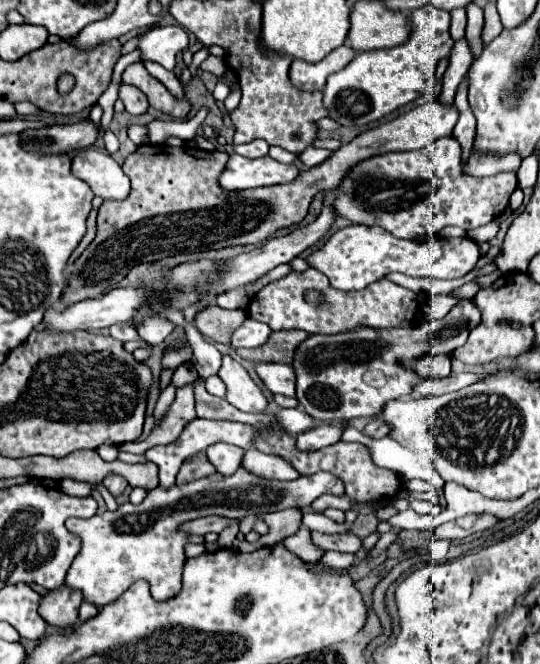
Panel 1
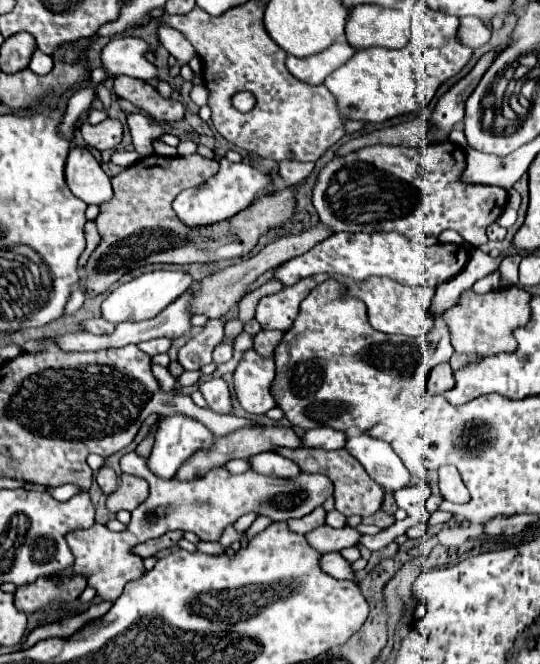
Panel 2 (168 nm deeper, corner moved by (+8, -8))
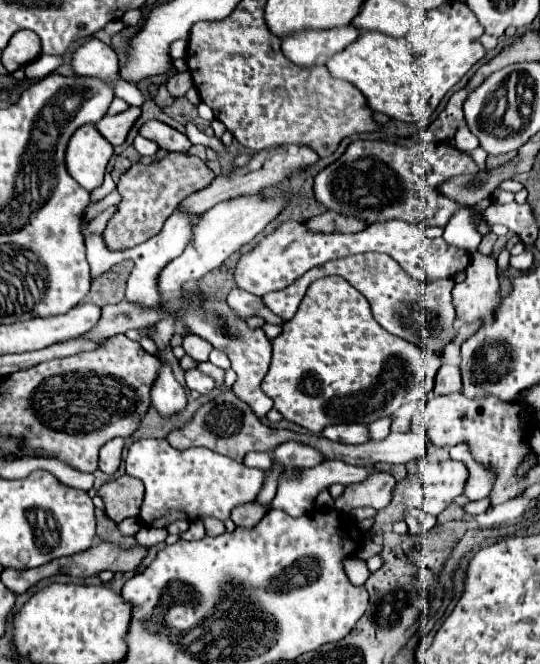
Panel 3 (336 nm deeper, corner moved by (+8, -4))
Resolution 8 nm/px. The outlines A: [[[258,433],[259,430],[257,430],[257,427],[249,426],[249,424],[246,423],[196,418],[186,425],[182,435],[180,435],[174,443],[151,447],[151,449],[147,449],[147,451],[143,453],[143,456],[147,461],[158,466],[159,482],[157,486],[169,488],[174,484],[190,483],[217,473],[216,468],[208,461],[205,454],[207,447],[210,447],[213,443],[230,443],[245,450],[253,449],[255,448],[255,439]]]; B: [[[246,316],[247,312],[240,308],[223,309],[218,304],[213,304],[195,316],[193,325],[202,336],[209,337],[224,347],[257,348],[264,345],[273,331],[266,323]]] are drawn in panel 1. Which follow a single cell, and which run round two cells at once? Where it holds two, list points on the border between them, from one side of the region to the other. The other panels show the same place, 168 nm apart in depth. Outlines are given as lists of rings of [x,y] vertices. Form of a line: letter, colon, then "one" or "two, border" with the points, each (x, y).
A: two, border (204, 452), (195, 453), (178, 469), (174, 480), (175, 483)
B: two, border (246, 317), (232, 332), (230, 338), (231, 345)

